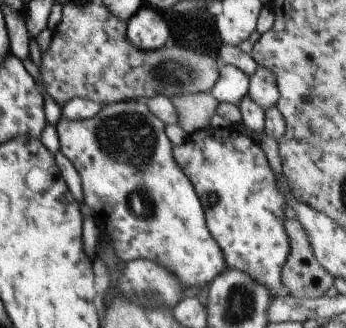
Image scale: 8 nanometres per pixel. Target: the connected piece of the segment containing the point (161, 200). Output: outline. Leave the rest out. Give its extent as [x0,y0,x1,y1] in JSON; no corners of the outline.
[55,98,228,288]

